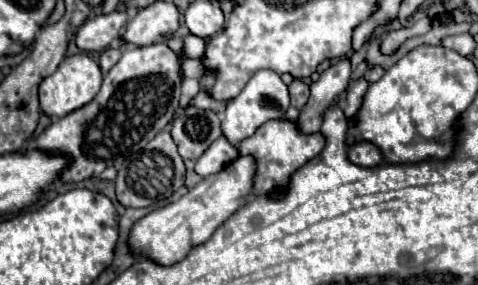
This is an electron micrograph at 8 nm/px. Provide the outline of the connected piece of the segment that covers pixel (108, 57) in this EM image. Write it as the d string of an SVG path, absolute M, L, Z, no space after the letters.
M108 48L108 50L104 50L104 52L100 52L100 54L96 56L96 58L98 58L98 64L100 64L100 68L102 68L104 74L116 64L116 60L120 58L120 54L122 54L122 50L112 50L112 48Z

